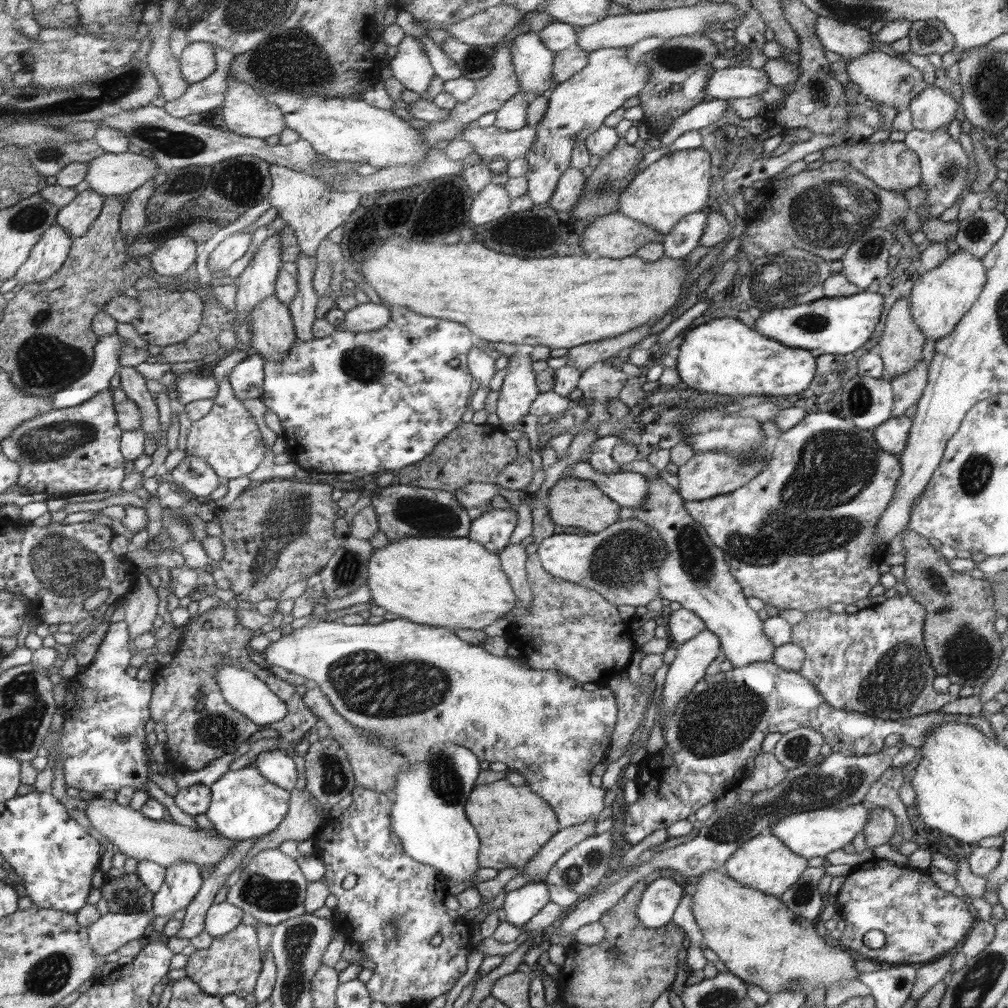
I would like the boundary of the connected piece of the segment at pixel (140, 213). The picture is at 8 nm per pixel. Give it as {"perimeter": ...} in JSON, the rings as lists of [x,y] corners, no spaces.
{"perimeter":[[[154,179],[148,180],[148,183],[128,195],[130,198],[125,203],[125,210],[120,220],[120,233],[127,243],[138,238],[146,224],[145,209],[155,190],[154,182]]]}

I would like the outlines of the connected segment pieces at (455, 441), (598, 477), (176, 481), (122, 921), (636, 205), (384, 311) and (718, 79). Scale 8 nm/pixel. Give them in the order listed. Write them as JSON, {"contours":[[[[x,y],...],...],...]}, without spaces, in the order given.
{"contours":[[[[464,422],[447,438],[440,440],[426,459],[397,470],[395,482],[453,493],[472,482],[497,484],[500,471],[518,456],[516,441],[510,439],[505,430],[487,423],[477,426],[472,422]]],[[[588,461],[572,463],[572,478],[594,482],[602,492],[615,500],[620,507],[635,509],[648,499],[648,479],[642,473],[618,472],[600,473]]],[[[186,455],[171,472],[172,485],[188,492],[192,500],[197,496],[210,496],[220,484],[214,469],[201,458]]],[[[109,912],[102,915],[90,926],[90,942],[96,956],[100,956],[100,960],[105,960],[108,954],[118,951],[124,944],[142,939],[144,930],[155,917],[152,912]]],[[[684,149],[665,155],[658,162],[646,166],[621,195],[618,212],[642,221],[666,236],[684,216],[700,212],[710,198],[712,180],[711,152],[706,149]]],[[[372,300],[358,304],[345,312],[344,321],[336,326],[338,329],[348,329],[352,332],[366,332],[386,326],[390,320],[390,309],[385,305],[372,303]]],[[[745,66],[716,69],[708,79],[708,92],[714,99],[732,100],[761,96],[768,88],[768,76],[762,69]]]]}

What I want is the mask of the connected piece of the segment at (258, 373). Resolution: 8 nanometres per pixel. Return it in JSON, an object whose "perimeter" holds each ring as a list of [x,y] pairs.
{"perimeter":[[[260,353],[248,355],[248,358],[238,363],[229,374],[232,391],[236,397],[261,398],[264,382],[264,363]]]}

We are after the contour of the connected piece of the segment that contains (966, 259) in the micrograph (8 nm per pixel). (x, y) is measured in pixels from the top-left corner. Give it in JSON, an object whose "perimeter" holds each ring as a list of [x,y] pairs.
{"perimeter":[[[962,249],[954,255],[949,253],[949,257],[940,264],[940,267],[920,275],[907,298],[912,317],[918,323],[920,331],[935,342],[950,335],[962,317],[972,308],[986,282],[986,268],[982,259]]]}

